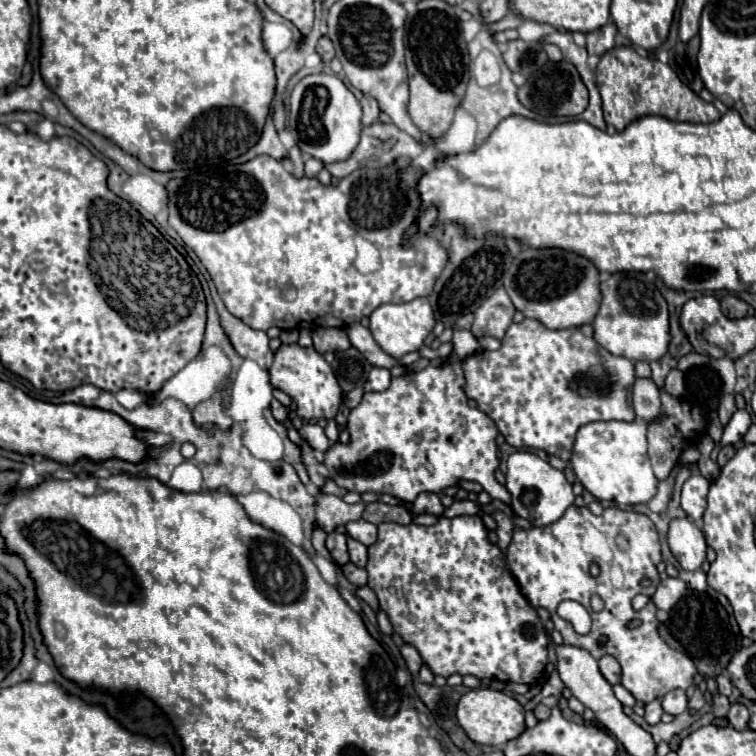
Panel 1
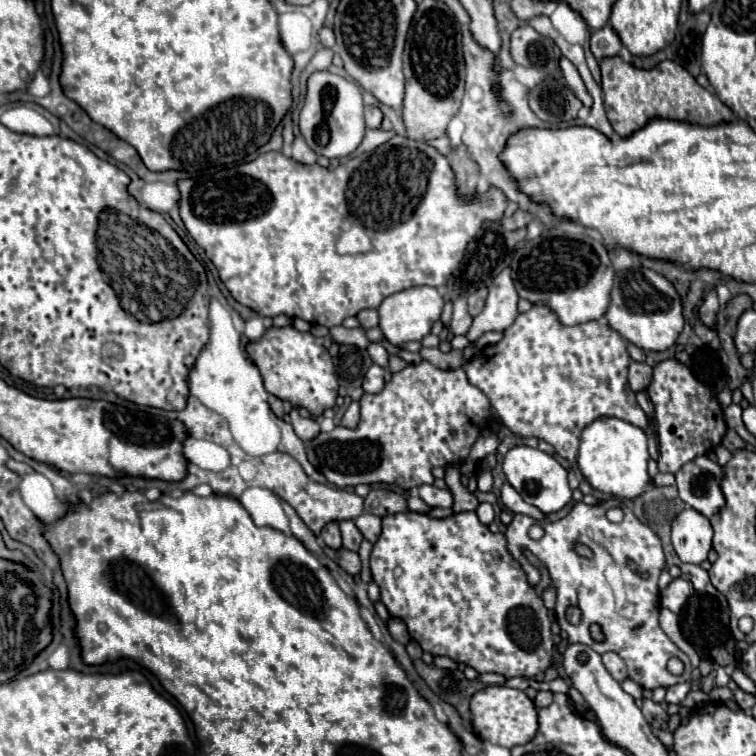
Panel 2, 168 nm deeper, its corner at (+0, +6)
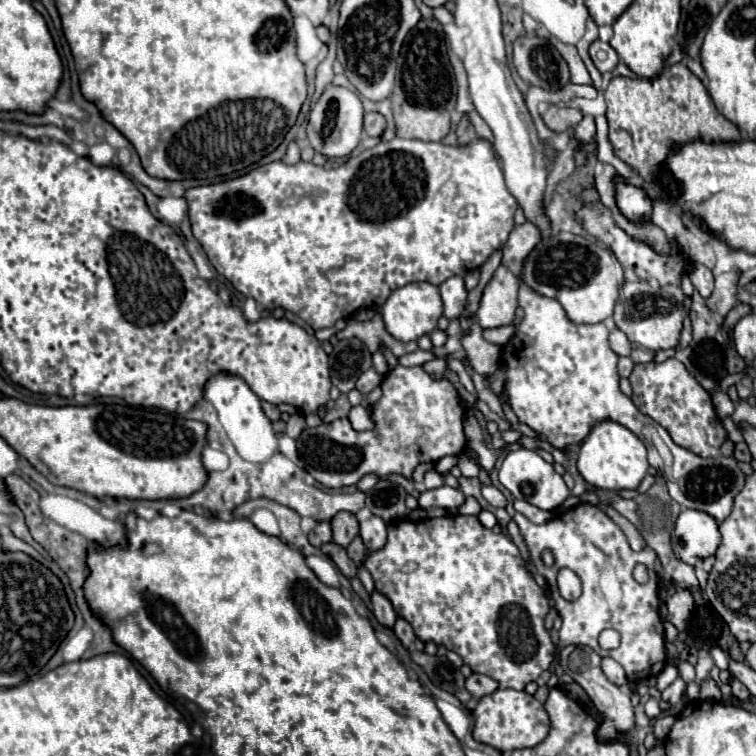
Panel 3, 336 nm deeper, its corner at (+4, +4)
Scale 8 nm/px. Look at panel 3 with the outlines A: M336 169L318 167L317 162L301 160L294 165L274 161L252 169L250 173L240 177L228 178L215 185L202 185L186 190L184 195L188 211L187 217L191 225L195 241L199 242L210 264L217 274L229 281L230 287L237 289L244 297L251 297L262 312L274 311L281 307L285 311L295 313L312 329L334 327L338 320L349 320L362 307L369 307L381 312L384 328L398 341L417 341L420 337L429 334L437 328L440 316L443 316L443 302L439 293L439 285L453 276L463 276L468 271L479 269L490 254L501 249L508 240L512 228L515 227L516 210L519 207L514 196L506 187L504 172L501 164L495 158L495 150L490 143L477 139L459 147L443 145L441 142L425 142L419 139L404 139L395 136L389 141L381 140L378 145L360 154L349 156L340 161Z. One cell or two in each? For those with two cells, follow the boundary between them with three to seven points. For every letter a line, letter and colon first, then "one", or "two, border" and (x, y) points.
A: two, border (438, 286), (425, 281), (408, 282), (397, 287), (382, 303), (379, 310)

